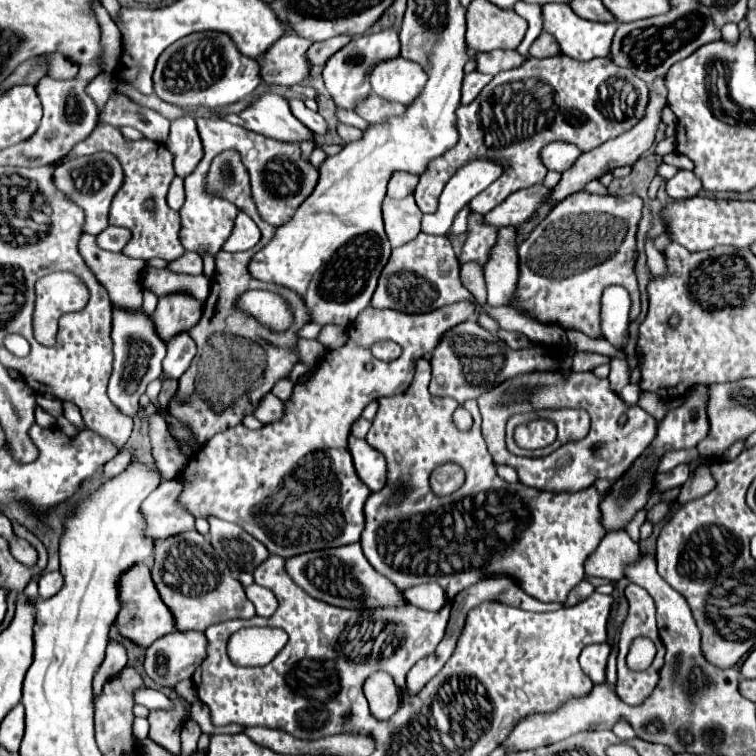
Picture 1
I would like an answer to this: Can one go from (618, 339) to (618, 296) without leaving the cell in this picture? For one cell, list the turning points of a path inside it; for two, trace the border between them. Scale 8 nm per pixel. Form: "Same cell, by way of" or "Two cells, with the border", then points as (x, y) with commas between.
Same cell, by way of (619, 318)

